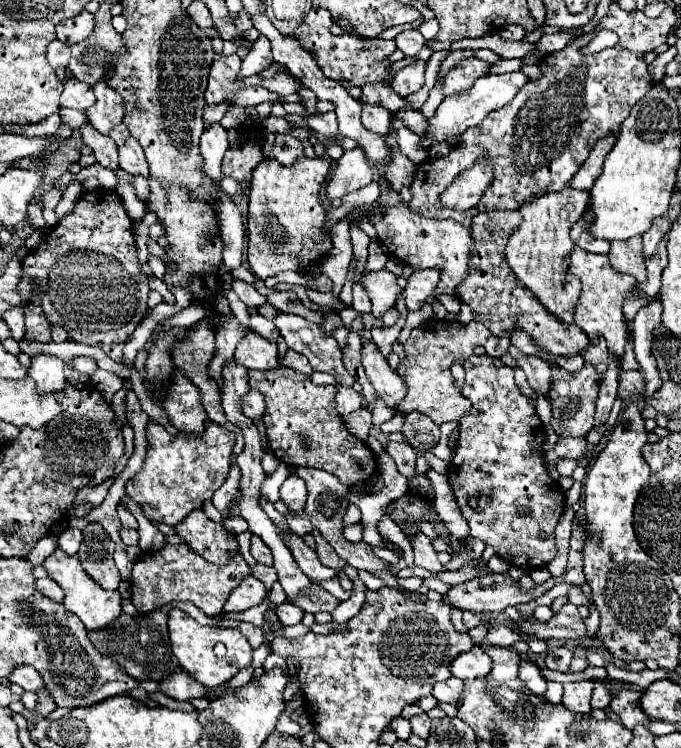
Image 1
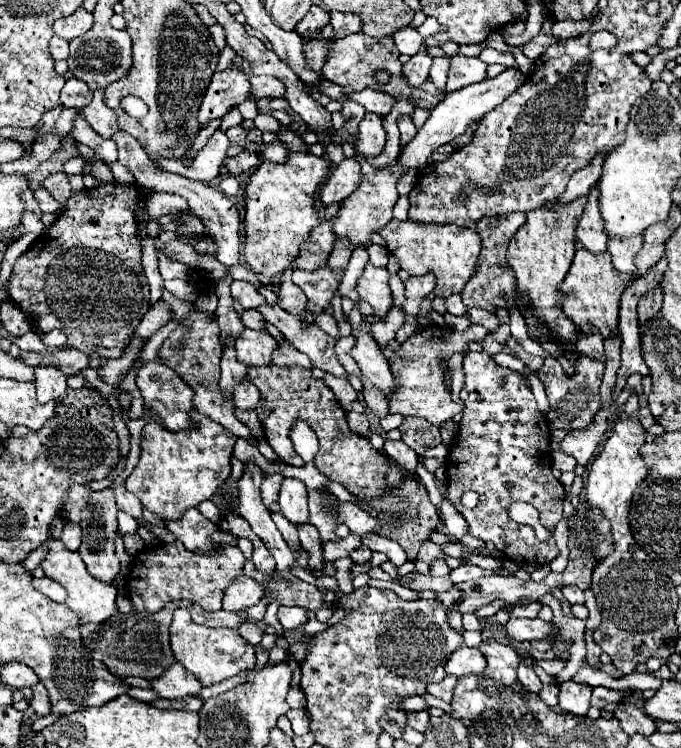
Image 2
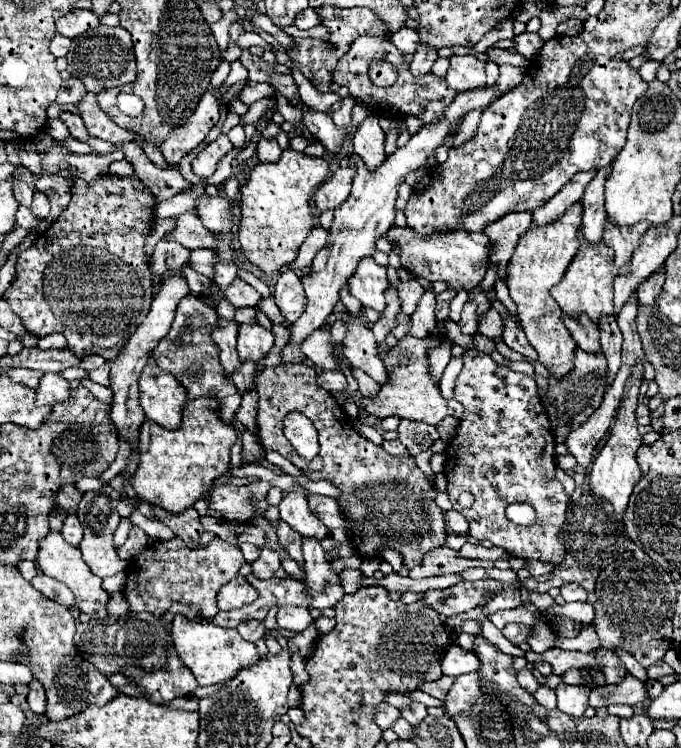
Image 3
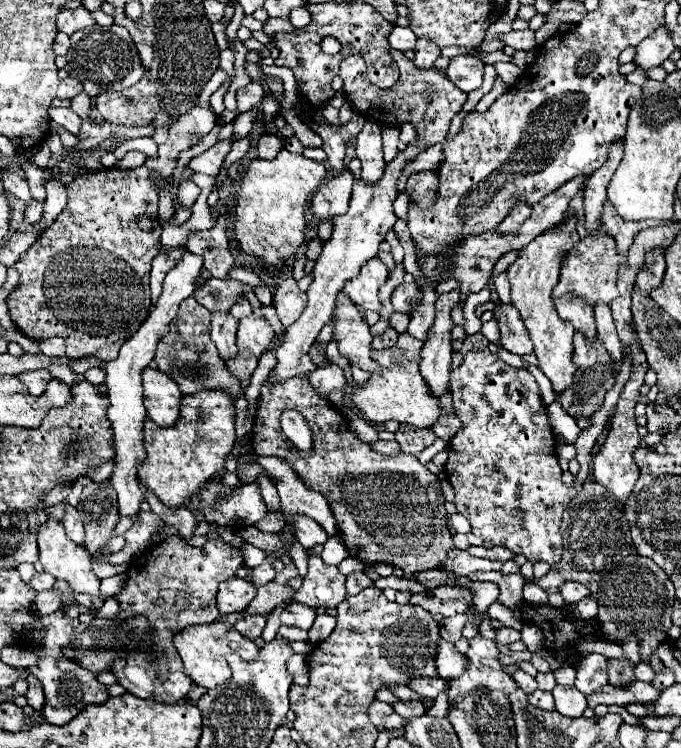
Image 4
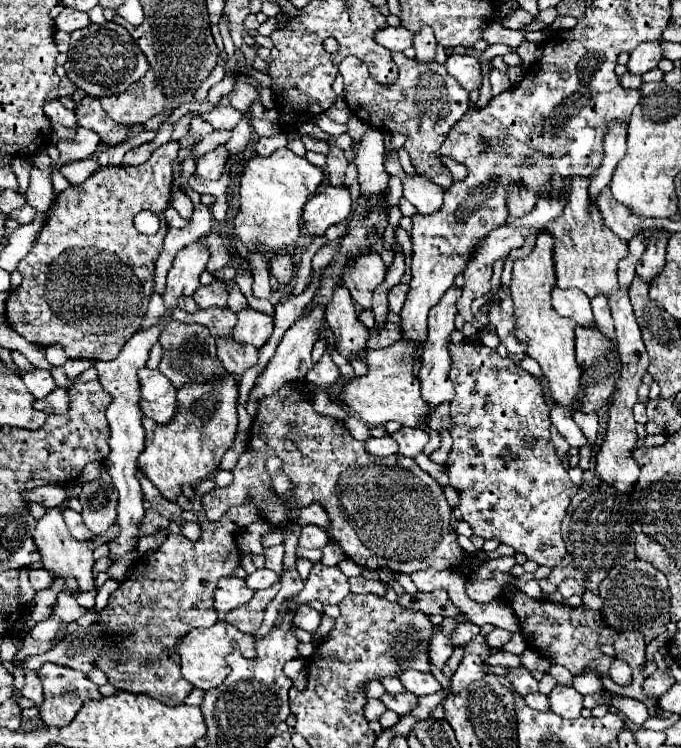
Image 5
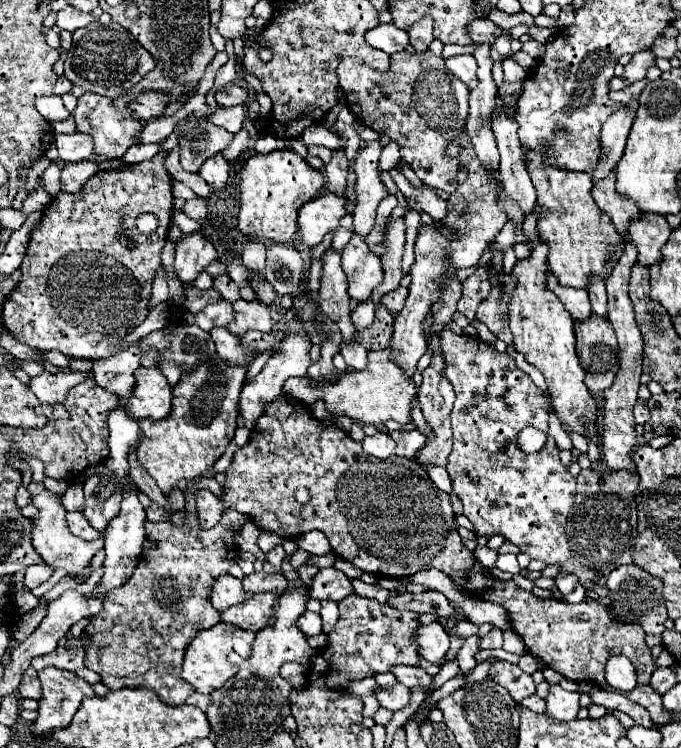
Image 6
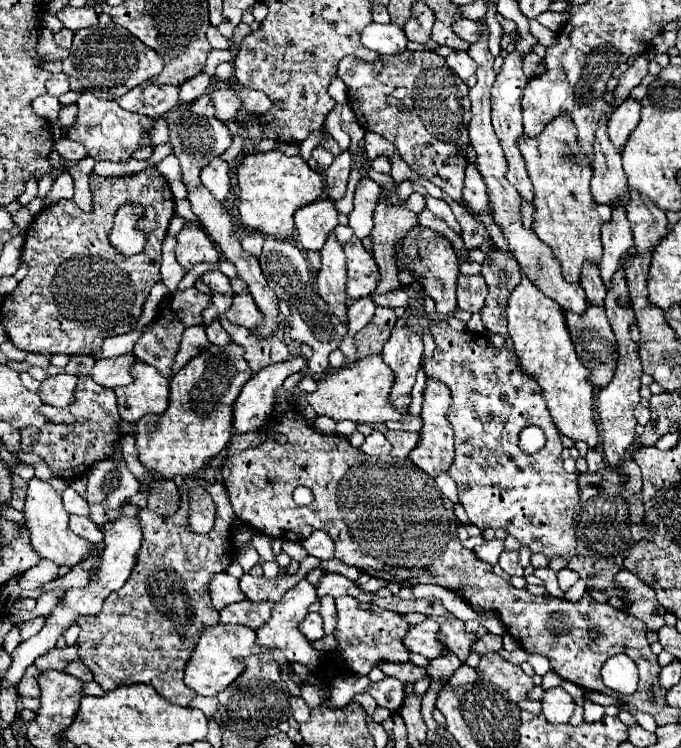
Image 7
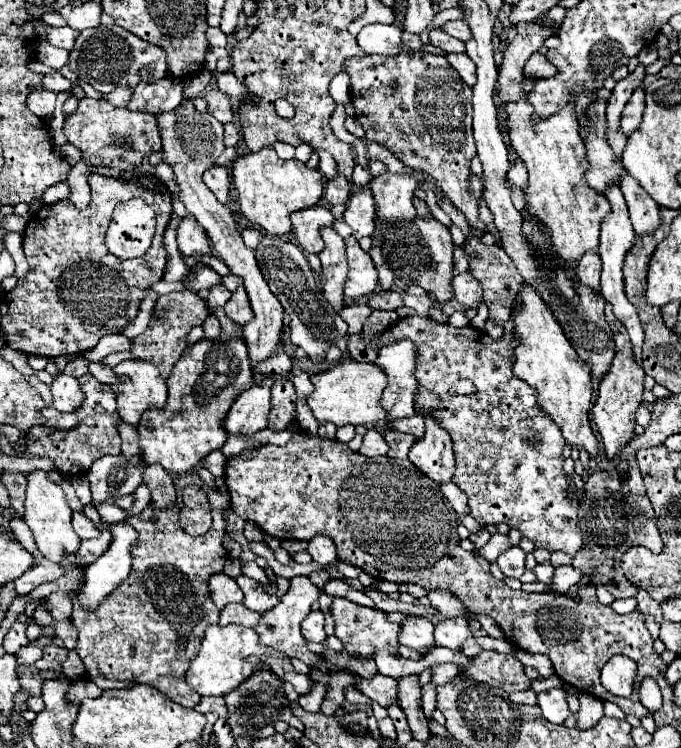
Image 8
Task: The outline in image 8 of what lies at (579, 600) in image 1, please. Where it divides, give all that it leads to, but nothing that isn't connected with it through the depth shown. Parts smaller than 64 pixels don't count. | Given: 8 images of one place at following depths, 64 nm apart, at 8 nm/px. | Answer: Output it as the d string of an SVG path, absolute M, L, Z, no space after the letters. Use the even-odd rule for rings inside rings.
M560 566L560 568L554 572L554 588L564 594L564 592L566 592L572 584L576 584L580 578L582 578L582 574L580 574L576 568L572 568L572 566Z

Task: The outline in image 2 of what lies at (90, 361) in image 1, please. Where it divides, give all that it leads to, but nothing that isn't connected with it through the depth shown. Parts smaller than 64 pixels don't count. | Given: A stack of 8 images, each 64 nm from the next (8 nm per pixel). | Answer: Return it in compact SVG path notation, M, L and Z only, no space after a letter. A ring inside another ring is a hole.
M62 350L54 356L48 356L48 364L56 364L60 370L64 370L64 374L78 374L80 370L88 368L88 362L88 354L80 350Z

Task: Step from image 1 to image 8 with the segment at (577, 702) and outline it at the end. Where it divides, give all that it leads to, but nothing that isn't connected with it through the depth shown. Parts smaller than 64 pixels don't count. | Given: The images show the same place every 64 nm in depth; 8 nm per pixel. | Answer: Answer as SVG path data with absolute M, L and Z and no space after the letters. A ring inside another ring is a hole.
M552 688L548 692L540 692L538 706L542 708L542 718L546 718L552 724L564 724L564 720L570 716L566 692L562 688Z

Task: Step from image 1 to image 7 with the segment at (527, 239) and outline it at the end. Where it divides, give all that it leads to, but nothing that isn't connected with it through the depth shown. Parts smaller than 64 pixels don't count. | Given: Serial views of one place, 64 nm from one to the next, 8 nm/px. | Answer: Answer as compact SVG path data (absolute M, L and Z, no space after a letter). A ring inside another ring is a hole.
M522 272L522 282L516 286L508 300L506 316L520 366L530 376L534 376L542 388L556 428L572 440L582 440L590 448L596 448L598 428L594 418L594 388L586 380L588 368L576 356L562 306L552 298L546 298L540 288Z

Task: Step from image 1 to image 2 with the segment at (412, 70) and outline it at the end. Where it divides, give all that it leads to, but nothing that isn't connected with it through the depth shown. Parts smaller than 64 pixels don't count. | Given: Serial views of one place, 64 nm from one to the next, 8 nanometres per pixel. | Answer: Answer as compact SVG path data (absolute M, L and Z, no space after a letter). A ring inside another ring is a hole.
M424 50L418 52L416 56L412 56L404 66L402 66L402 76L406 80L408 86L418 88L426 82L428 78L428 70L432 66L432 56L428 56Z

